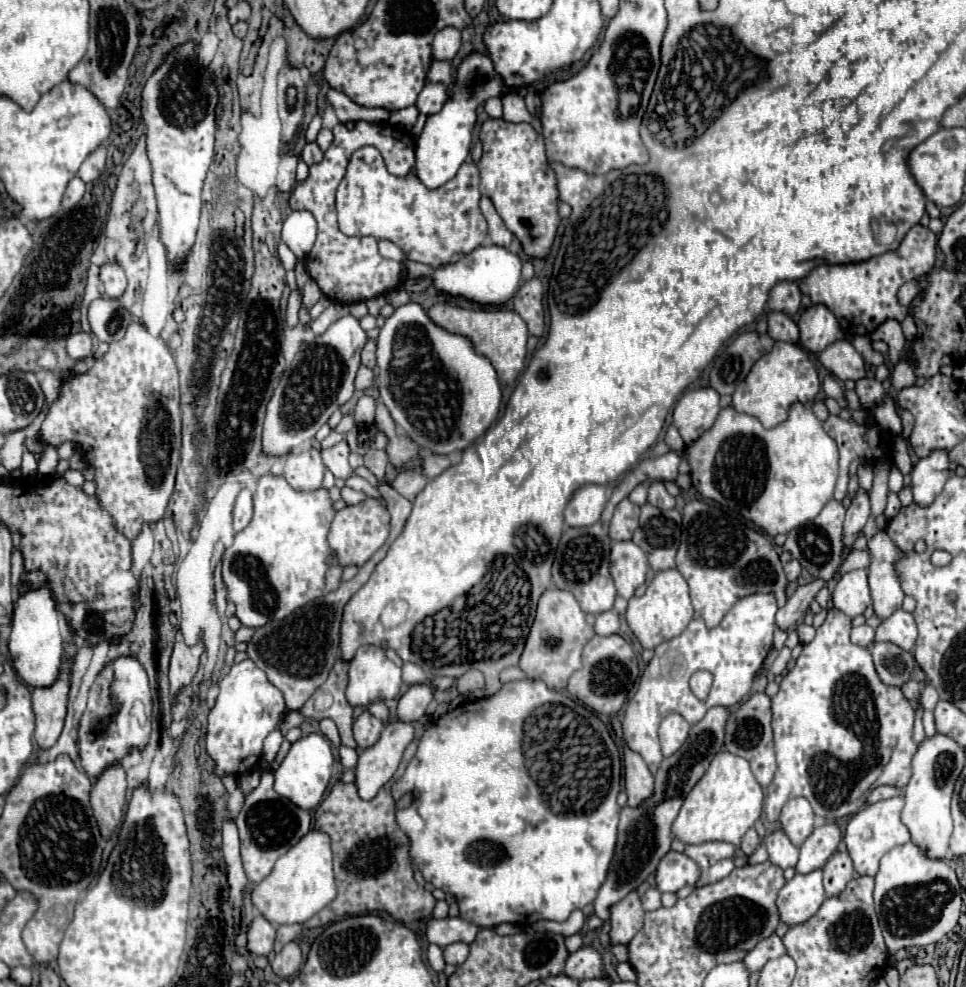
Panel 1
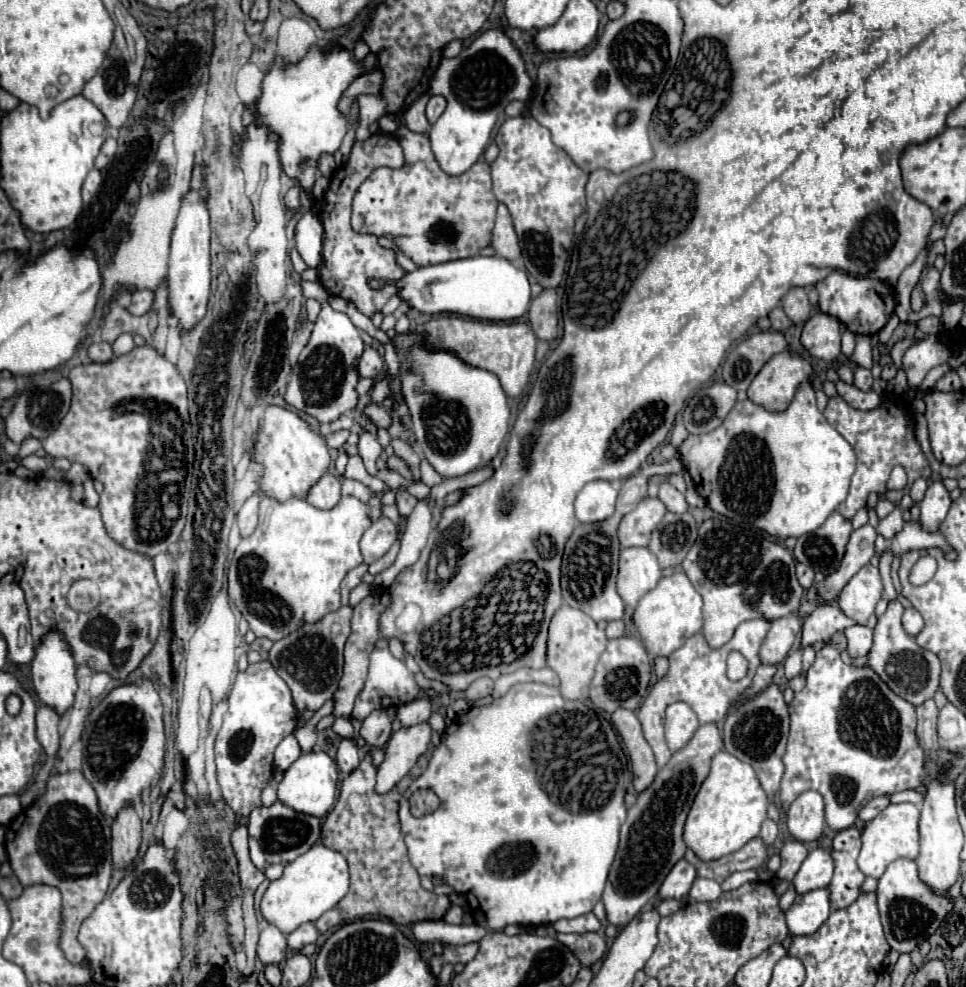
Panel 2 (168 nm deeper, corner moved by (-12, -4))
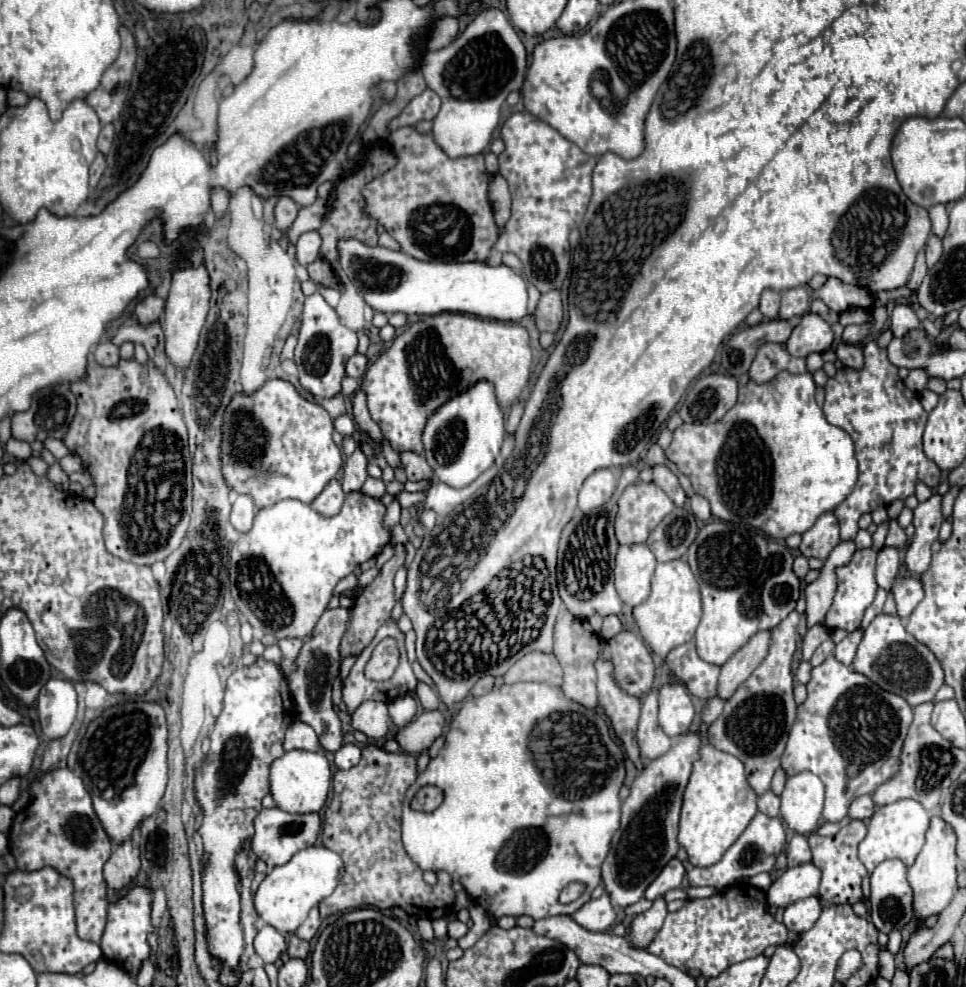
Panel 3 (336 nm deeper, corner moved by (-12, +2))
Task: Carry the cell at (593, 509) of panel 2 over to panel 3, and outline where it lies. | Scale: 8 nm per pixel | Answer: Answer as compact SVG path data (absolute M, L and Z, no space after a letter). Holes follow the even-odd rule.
M603 468L593 472L579 490L579 508L593 510L595 506L603 506L605 502L609 502L615 488L617 488L617 476L613 470Z

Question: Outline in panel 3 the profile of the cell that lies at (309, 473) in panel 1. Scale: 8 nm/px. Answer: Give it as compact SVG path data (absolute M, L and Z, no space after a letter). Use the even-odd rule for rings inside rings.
M333 478L333 480L323 488L323 492L311 502L311 508L317 510L317 512L323 514L323 516L333 516L333 514L337 514L337 512L341 510L343 500L345 500L345 492L343 492L339 480Z

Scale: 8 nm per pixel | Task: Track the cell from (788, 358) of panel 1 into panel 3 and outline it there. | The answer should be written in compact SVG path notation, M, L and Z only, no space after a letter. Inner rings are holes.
M763 344L751 364L751 370L749 370L751 380L757 384L771 382L771 378L775 378L781 372L803 374L805 360L787 354L787 350L781 344Z

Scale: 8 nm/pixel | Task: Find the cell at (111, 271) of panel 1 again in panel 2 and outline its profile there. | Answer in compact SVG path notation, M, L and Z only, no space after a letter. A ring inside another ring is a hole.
M135 290L133 296L131 296L129 312L131 312L133 316L143 316L145 312L149 312L149 308L151 308L151 304L153 304L153 298L155 298L153 292L147 292L147 290Z

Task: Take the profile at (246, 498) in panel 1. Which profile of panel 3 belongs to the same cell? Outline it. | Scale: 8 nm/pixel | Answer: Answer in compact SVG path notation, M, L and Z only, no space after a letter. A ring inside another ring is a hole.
M247 494L237 496L237 500L233 502L233 510L231 510L231 524L235 526L237 532L247 532L253 526L253 518L255 518L255 504L253 498Z

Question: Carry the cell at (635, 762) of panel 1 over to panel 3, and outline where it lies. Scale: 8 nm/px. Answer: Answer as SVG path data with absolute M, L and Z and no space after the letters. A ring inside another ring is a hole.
M603 658L597 660L597 690L599 690L599 704L603 706L605 714L611 718L615 734L621 738L625 752L629 760L637 766L637 770L643 770L639 744L635 738L637 722L639 722L639 698L627 696L623 690L615 686L611 680L611 664Z

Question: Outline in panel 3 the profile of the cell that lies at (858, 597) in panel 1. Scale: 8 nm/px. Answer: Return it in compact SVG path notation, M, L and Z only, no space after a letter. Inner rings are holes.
M867 548L867 550L857 550L851 564L843 566L837 570L839 574L839 586L837 586L837 594L833 598L833 604L825 616L825 624L827 628L835 630L835 628L843 628L847 632L855 630L861 626L861 620L863 620L863 614L865 610L871 606L873 598L875 598L875 592L877 592L877 582L875 582L875 558L877 558L877 552L873 548Z

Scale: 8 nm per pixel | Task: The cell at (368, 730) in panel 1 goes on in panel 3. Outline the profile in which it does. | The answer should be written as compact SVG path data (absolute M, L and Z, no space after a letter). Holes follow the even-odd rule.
M363 702L353 718L351 718L351 726L355 730L361 730L367 738L373 738L373 740L381 740L387 736L389 732L389 714L387 714L387 704L385 702Z

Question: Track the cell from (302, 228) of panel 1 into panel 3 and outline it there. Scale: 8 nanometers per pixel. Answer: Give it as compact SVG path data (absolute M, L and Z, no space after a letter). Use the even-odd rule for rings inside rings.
M317 230L301 234L299 242L295 244L295 248L297 248L297 262L301 266L307 266L307 264L315 262L319 258L319 246L321 246L321 238L319 238Z

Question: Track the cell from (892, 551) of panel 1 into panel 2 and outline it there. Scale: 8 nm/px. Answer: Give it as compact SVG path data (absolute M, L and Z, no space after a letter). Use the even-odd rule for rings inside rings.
M899 600L889 602L889 608L883 616L879 616L877 626L873 628L873 646L867 654L867 666L901 698L911 702L913 706L923 704L933 698L939 688L941 662L933 652L921 650L913 636L909 636L901 626L903 604Z

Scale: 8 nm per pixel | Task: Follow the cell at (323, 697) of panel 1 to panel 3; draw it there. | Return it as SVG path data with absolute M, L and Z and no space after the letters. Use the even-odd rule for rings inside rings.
M395 544L395 554L393 554L393 558L383 564L381 574L355 598L353 608L351 608L351 622L349 622L349 628L347 628L347 632L345 632L343 640L341 640L341 656L343 656L343 658L347 658L347 656L351 656L351 654L359 656L361 650L373 640L373 636L375 636L375 632L379 630L379 626L383 626L383 622L389 620L391 610L393 610L393 606L395 606L393 576L395 576L395 572L397 572L397 568L405 562L405 558L407 558L407 548L405 548L405 544Z

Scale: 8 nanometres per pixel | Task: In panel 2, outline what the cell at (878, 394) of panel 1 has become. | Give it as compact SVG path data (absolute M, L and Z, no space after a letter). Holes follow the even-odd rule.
M855 366L855 368L853 368L853 384L855 384L859 390L869 392L869 390L871 390L871 384L873 384L871 370L861 368L861 366Z

